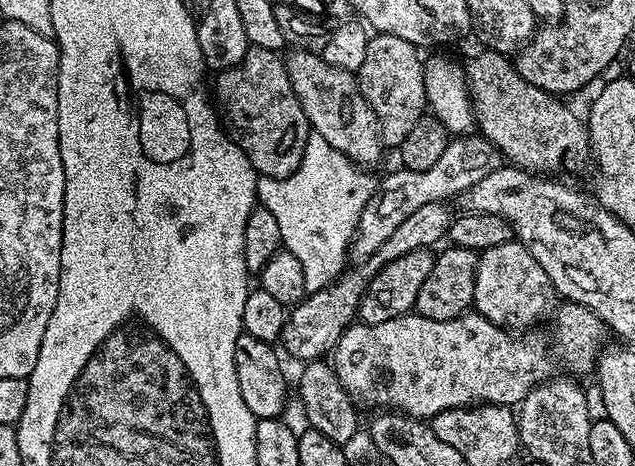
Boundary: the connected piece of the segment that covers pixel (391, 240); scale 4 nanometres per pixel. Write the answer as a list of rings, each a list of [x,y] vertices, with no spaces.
[[[445,202],[433,203],[416,209],[416,213],[408,213],[408,218],[392,232],[392,237],[388,237],[384,245],[380,245],[380,249],[376,249],[376,253],[372,253],[372,257],[368,257],[368,261],[357,264],[350,269],[354,271],[347,270],[330,286],[307,294],[302,302],[293,304],[289,308],[286,324],[282,330],[281,350],[283,352],[286,350],[292,358],[302,359],[301,361],[318,361],[325,356],[322,355],[325,351],[326,354],[333,352],[347,327],[355,322],[360,301],[368,285],[376,277],[376,273],[380,273],[384,265],[396,261],[396,257],[404,257],[413,251],[433,248],[435,246],[433,243],[447,238],[452,222],[452,214],[450,215],[447,207],[449,206]]]

